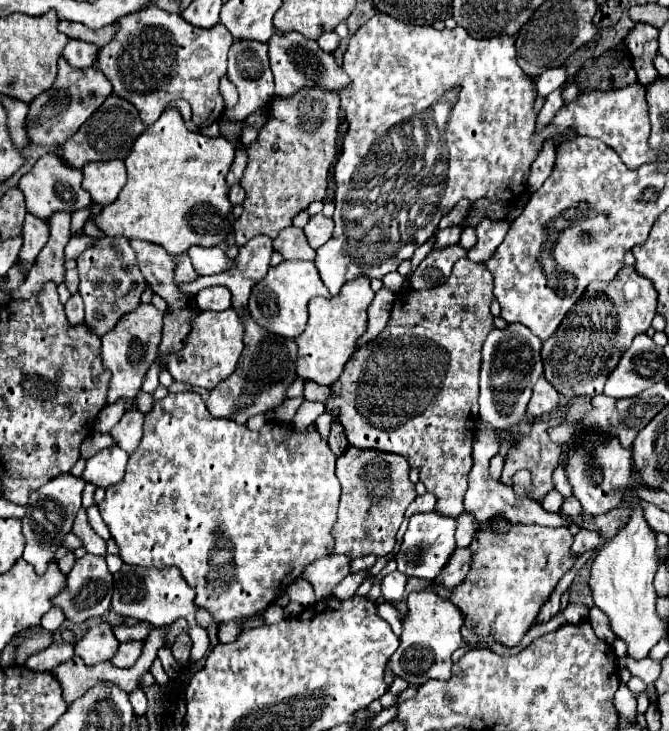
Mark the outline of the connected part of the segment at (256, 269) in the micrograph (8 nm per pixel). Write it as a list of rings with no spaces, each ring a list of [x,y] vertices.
[[[259,234],[259,238],[251,238],[251,242],[241,246],[237,266],[233,270],[217,276],[199,276],[195,282],[179,284],[179,289],[187,294],[197,294],[199,290],[213,284],[227,286],[233,296],[233,308],[239,312],[243,306],[247,306],[247,298],[253,284],[257,284],[267,274],[271,254],[273,240]]]

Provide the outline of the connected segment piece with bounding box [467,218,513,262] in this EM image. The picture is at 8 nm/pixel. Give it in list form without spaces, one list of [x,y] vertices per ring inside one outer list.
[[[483,218],[477,226],[475,226],[475,234],[477,234],[477,244],[467,252],[469,260],[475,262],[485,262],[493,250],[503,242],[507,230],[511,228],[511,220],[493,220],[493,218]]]

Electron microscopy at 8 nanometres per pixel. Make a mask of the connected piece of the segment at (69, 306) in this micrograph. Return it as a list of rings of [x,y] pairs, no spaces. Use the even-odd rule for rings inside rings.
[[[71,294],[71,298],[65,304],[65,316],[71,324],[81,324],[83,322],[83,300],[79,298],[79,294]]]

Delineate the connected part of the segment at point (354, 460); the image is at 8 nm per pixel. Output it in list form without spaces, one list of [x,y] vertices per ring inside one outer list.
[[[349,446],[337,458],[337,478],[343,494],[339,518],[331,530],[335,538],[333,554],[361,558],[367,554],[385,556],[395,548],[395,534],[403,522],[407,506],[415,500],[415,484],[409,480],[409,464],[403,456],[381,450],[359,450]]]

